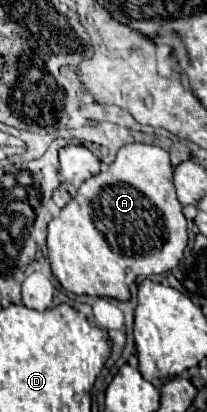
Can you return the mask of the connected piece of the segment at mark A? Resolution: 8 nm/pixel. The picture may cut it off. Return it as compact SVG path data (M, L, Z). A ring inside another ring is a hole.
M153 144L123 146L117 152L113 164L109 164L107 170L101 170L99 174L85 180L71 202L63 206L61 214L55 216L47 226L51 272L59 280L63 290L73 294L129 300L129 286L137 278L161 274L175 268L183 258L185 246L187 226L181 204L175 196L173 166L169 162L167 150Z

